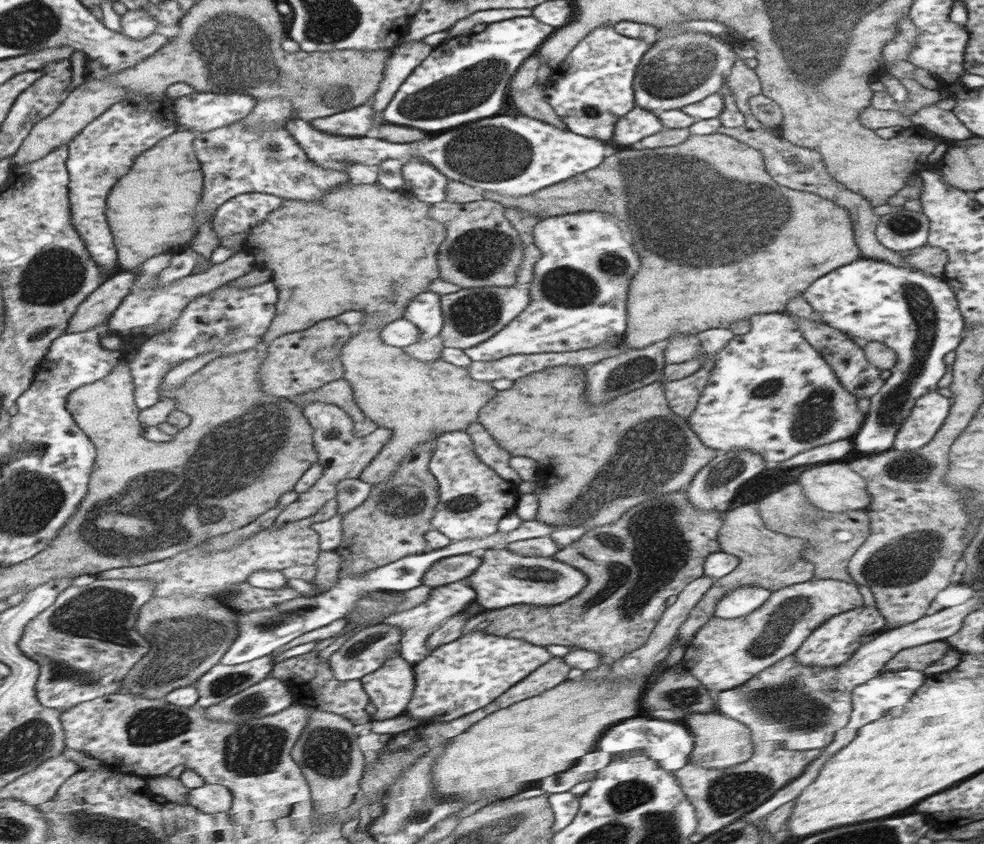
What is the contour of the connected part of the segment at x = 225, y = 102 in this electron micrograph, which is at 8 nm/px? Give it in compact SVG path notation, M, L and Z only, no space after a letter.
M198 92L176 99L181 130L212 132L244 120L260 104L249 93Z

